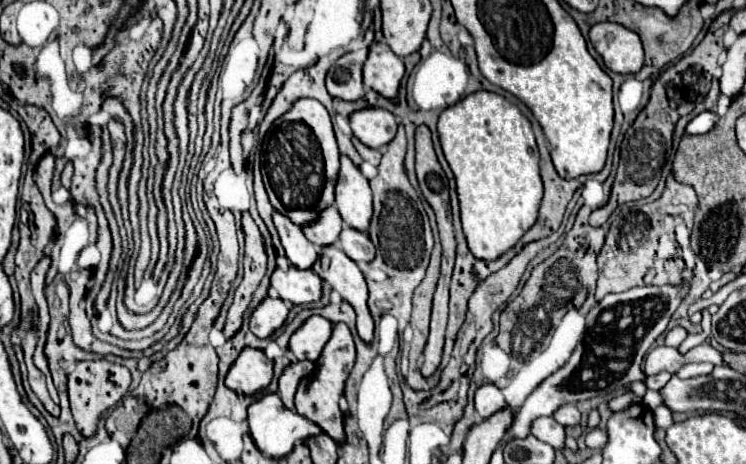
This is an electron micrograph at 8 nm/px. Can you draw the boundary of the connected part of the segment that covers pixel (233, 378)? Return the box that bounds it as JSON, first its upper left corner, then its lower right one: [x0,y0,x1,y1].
[225,348,273,394]

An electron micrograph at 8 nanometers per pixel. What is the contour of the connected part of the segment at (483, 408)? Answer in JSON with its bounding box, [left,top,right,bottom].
[475,384,507,418]

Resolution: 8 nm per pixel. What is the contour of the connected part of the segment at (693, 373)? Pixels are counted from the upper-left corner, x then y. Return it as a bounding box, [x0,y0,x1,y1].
[677,364,713,379]

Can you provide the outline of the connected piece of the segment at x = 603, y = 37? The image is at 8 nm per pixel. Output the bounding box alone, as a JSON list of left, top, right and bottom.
[589,22,643,74]

